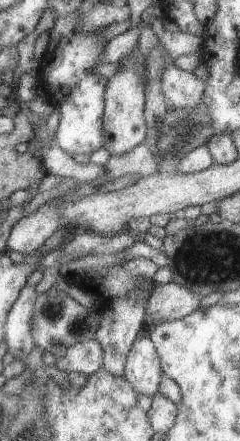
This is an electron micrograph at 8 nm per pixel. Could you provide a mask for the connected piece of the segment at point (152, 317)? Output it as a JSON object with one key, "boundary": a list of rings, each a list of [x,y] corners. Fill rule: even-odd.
{"boundary":[[[170,282],[156,285],[148,298],[142,318],[142,325],[149,326],[178,320],[190,314],[200,304],[200,294],[190,294],[190,290]]]}

